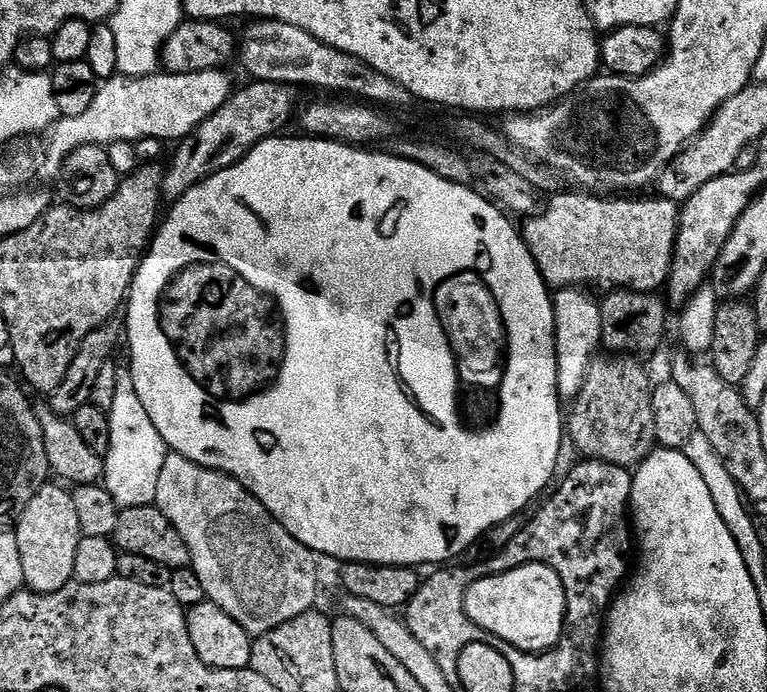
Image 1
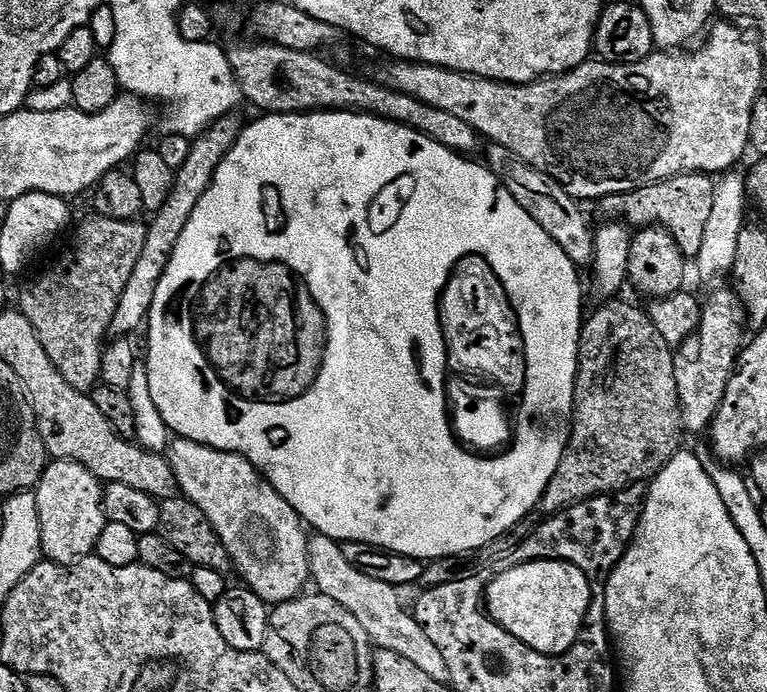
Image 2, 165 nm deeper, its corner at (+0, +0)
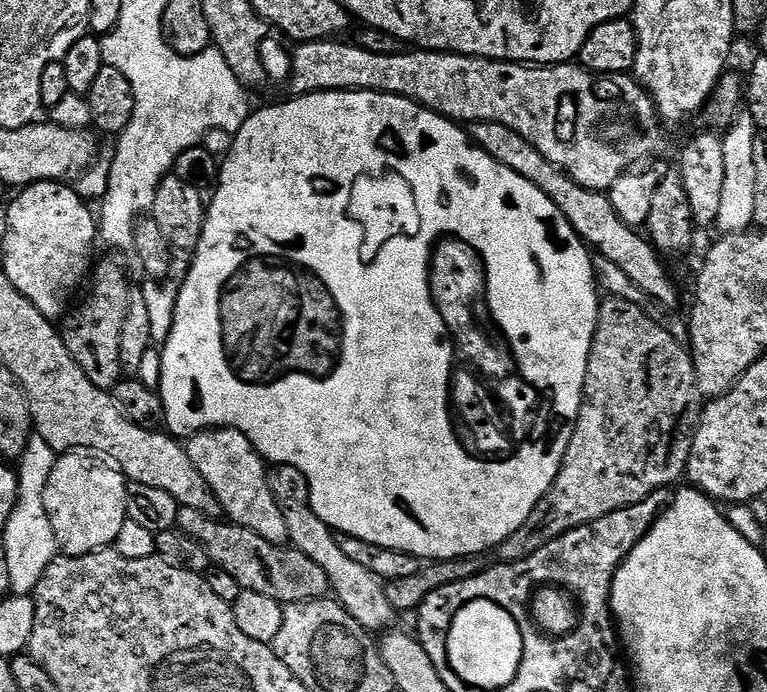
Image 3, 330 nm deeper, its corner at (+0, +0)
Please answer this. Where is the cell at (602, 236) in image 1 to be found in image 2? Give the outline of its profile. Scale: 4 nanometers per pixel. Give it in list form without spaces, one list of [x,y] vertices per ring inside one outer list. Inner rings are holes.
[[[708,174],[675,176],[633,192],[626,192],[623,196],[606,196],[602,207],[612,215],[609,217],[619,218],[625,225],[636,230],[653,226],[667,228],[682,254],[686,258],[694,258],[698,250],[702,250],[702,237],[710,218],[710,209],[714,207],[715,189],[716,180]]]

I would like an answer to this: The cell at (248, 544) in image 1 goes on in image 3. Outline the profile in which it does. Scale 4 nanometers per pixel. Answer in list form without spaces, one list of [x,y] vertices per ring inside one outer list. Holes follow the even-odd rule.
[[[214,428],[195,433],[187,441],[188,457],[210,486],[220,503],[223,515],[233,524],[241,524],[266,538],[271,544],[287,545],[286,518],[274,502],[274,494],[268,485],[269,469],[256,447],[237,428]]]

